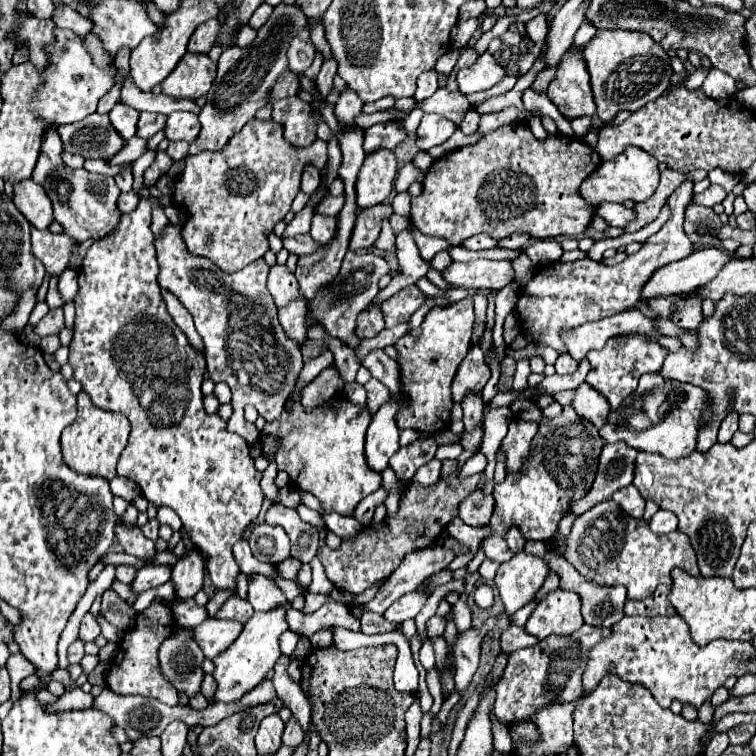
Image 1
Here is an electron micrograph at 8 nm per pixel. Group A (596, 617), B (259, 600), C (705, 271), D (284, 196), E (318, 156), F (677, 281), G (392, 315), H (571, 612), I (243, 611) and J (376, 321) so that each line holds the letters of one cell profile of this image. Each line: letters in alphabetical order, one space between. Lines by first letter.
A
B
C F
D E
G
H
I
J

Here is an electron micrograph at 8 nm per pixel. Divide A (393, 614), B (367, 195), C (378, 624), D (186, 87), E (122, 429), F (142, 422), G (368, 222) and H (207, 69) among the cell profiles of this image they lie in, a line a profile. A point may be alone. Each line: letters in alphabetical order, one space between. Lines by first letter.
A
B
C
D H
E
F
G

